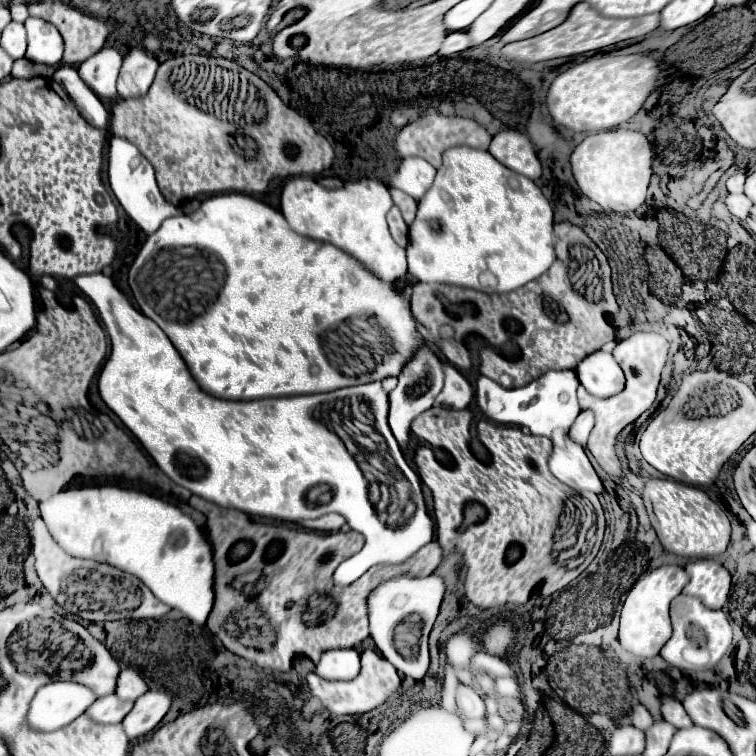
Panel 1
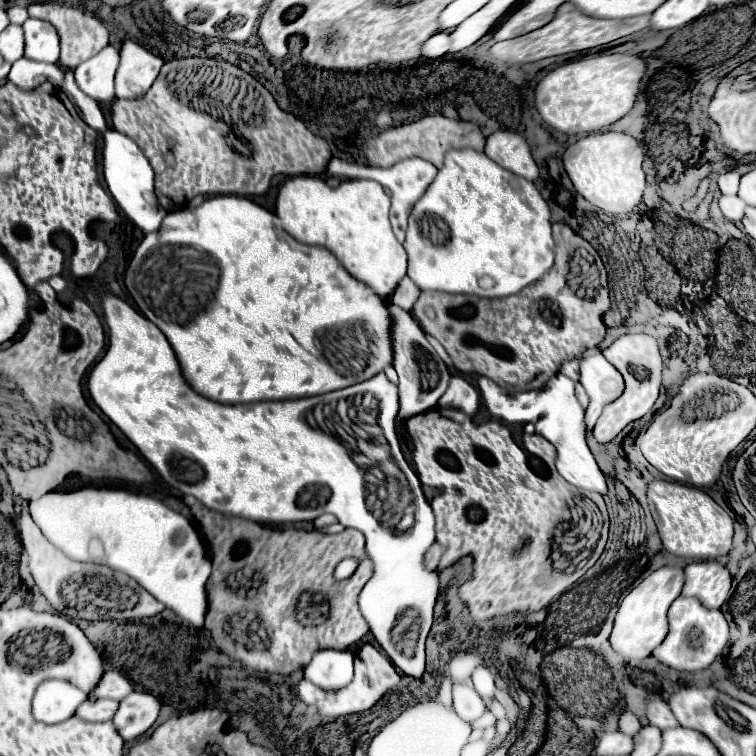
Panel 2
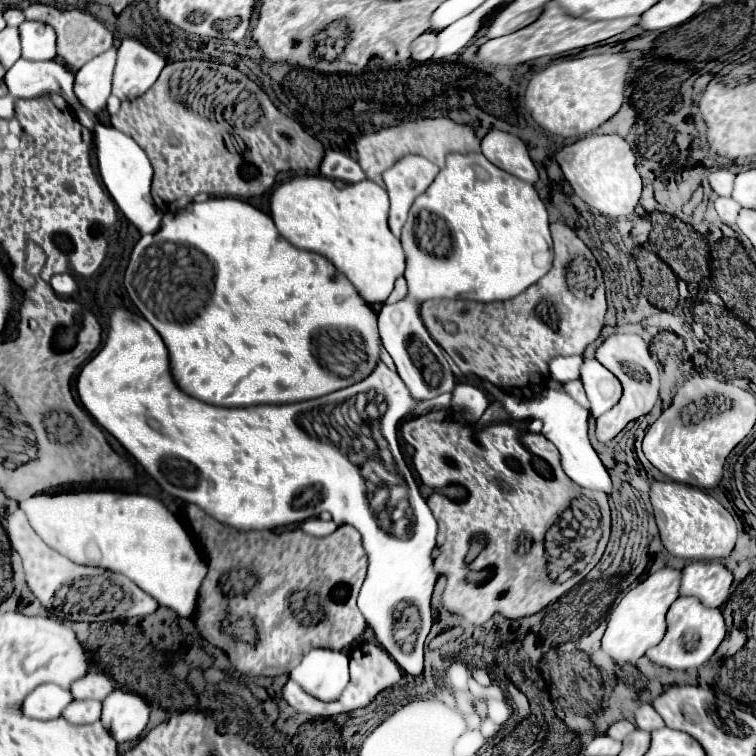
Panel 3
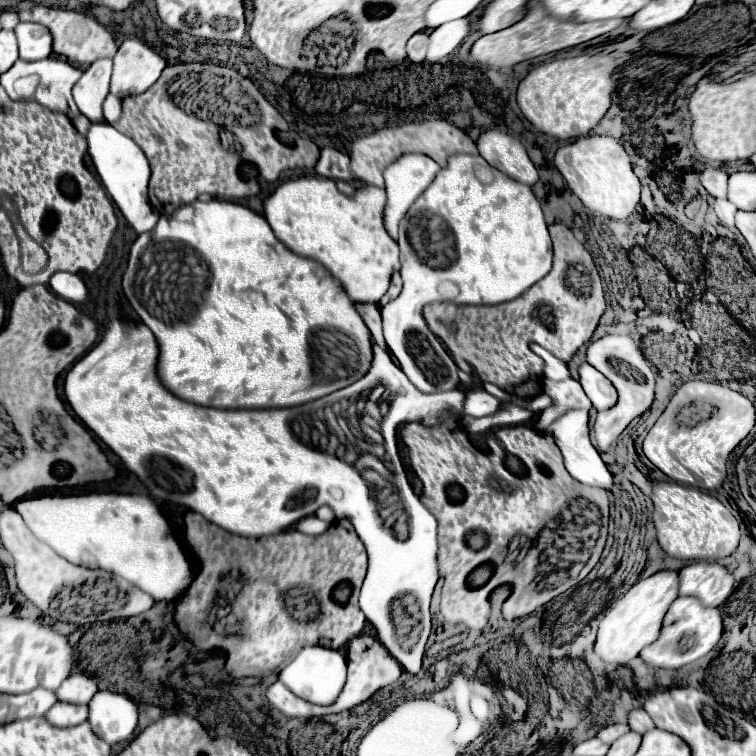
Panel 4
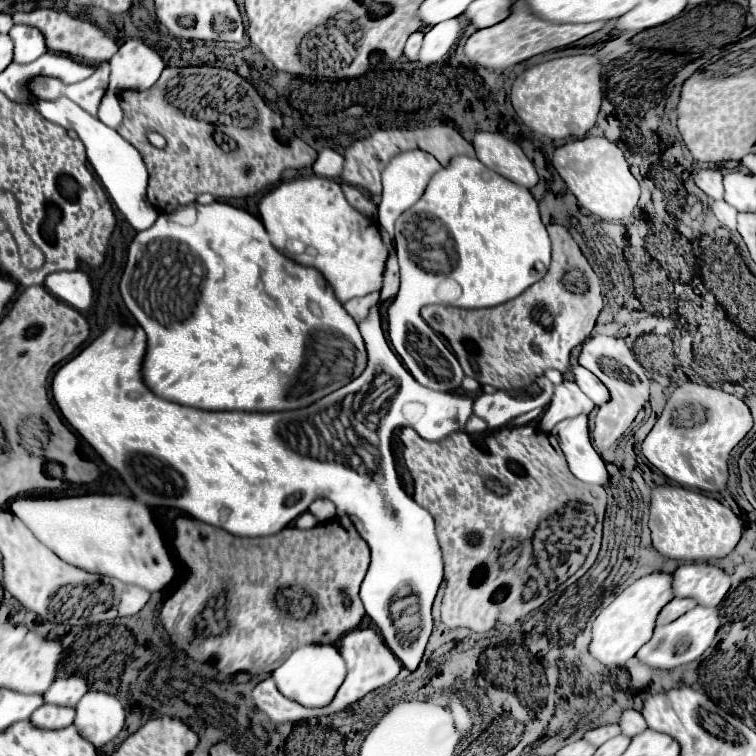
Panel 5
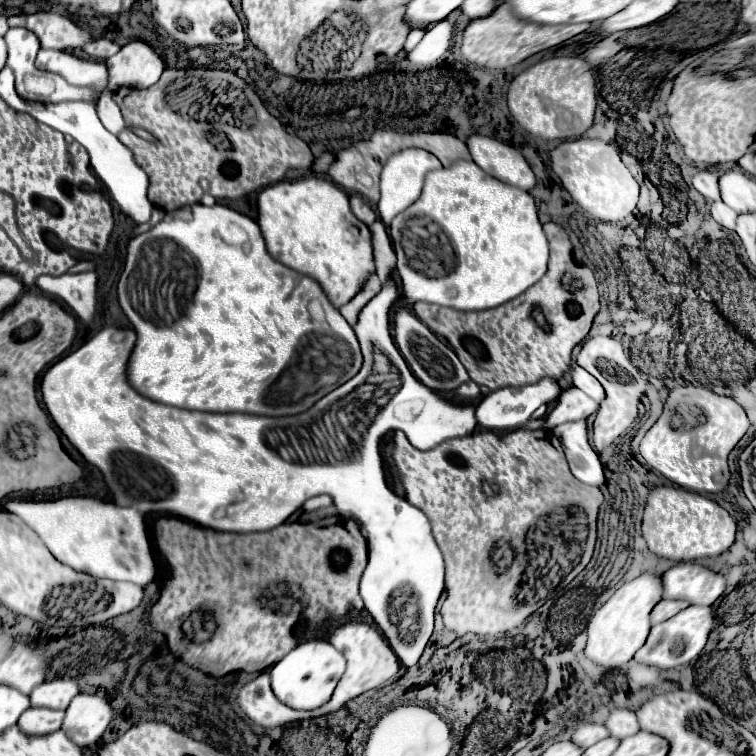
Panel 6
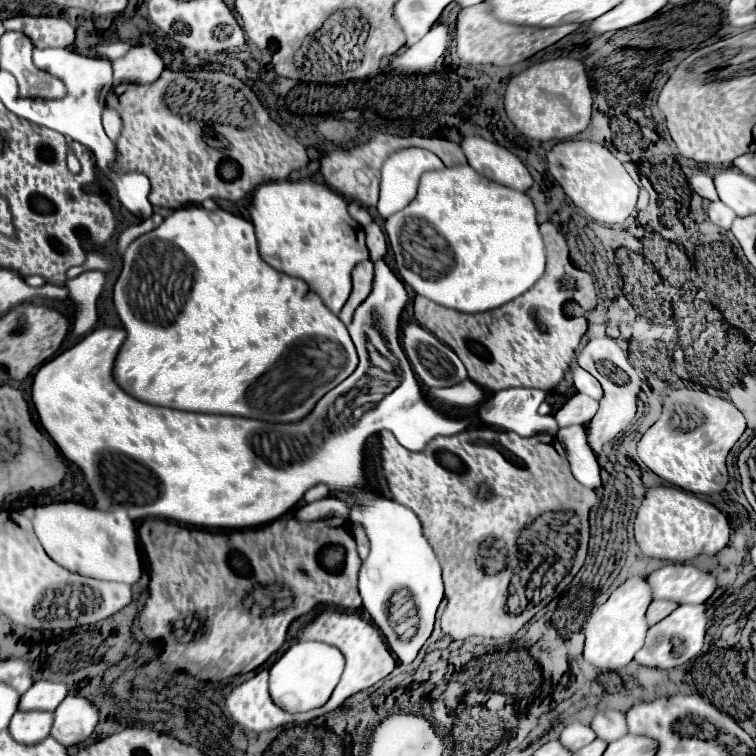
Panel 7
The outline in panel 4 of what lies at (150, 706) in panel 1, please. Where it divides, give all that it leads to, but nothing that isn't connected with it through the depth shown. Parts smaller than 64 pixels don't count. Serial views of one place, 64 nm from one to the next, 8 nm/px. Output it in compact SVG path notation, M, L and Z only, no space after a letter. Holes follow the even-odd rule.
M98 692L90 702L88 722L102 740L116 744L132 738L138 716L140 710L128 696L118 692Z

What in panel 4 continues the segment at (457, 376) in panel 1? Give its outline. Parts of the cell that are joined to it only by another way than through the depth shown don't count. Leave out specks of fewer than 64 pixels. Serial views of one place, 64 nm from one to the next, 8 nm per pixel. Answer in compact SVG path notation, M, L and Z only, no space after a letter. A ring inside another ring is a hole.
M466 390L464 392L464 412L466 416L472 418L480 418L480 416L488 416L494 414L498 410L498 400L488 394L486 390Z

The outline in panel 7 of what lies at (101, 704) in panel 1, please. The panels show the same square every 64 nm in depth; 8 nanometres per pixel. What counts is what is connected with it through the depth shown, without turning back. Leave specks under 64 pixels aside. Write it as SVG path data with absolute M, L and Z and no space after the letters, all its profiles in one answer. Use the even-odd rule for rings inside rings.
M16 712L8 730L22 744L36 744L50 734L52 712Z

